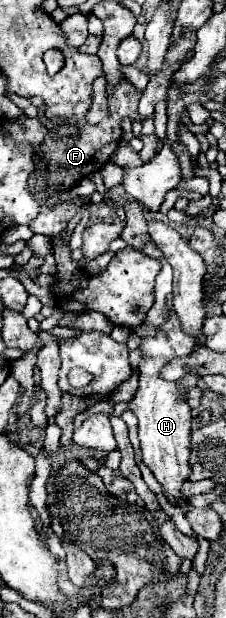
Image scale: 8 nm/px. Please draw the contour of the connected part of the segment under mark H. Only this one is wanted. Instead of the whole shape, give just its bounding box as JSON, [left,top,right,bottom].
[114,293,198,498]

